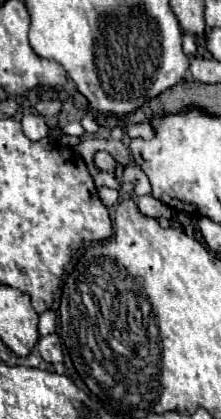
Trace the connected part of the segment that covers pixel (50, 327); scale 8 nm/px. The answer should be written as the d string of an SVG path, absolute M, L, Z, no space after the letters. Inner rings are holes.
M45 310L39 318L39 334L47 336L51 332L55 332L55 314L51 310Z

